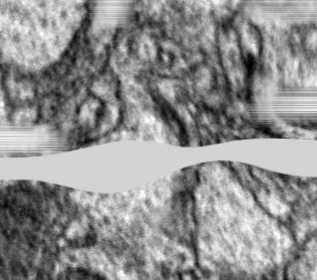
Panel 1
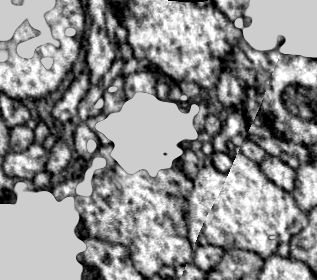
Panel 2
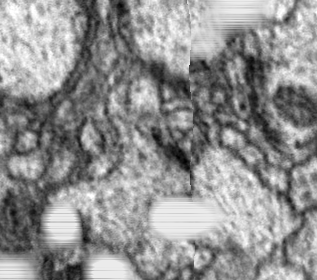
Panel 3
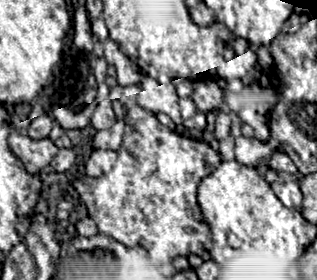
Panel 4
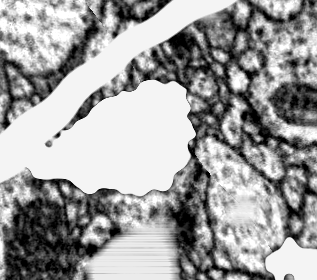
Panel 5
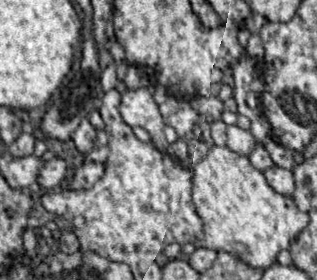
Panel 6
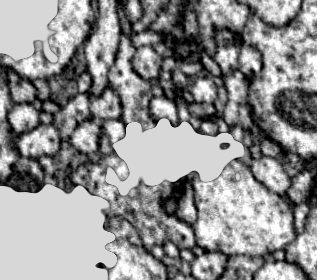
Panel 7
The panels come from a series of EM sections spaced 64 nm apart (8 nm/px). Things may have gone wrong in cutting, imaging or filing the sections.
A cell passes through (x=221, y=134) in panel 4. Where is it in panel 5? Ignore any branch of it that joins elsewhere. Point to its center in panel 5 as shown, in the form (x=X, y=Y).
(x=203, y=84)

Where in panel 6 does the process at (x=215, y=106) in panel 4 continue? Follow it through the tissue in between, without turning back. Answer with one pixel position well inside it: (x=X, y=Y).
(x=184, y=121)

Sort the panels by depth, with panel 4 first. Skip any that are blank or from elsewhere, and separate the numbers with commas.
4, 6, 3, 2, 1, 7, 5

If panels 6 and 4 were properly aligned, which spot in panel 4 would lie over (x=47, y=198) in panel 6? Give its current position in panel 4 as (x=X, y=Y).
(x=64, y=178)

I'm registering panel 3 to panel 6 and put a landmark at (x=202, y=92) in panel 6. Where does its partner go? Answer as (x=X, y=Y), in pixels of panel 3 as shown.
(x=205, y=64)

